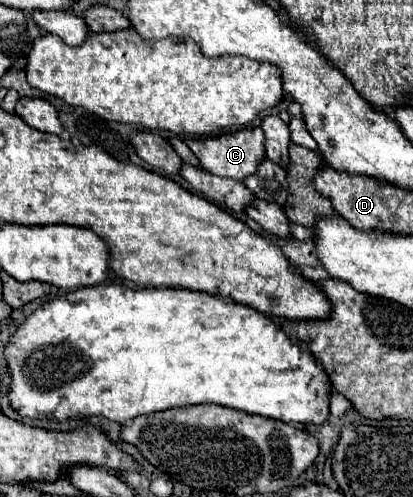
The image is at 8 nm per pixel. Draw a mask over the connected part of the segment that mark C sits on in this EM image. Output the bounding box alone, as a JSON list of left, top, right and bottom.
[187,127,265,181]

